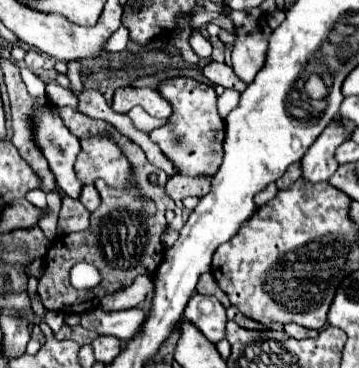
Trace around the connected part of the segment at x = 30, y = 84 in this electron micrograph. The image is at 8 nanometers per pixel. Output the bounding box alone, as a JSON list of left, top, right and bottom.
[21,67,47,97]

